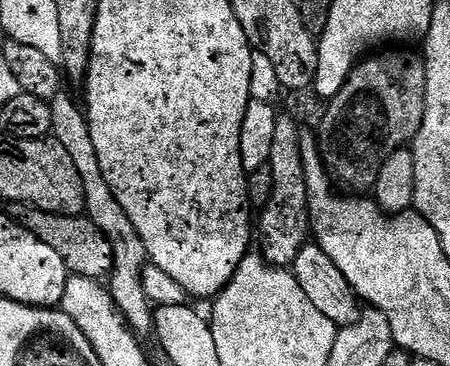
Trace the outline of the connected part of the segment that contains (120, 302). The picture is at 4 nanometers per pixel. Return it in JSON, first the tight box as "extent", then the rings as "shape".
{"extent":[50,91,153,335],"shape":[[[61,91],[50,101],[52,107],[51,136],[56,138],[70,159],[74,159],[74,168],[78,171],[78,179],[82,179],[84,192],[84,213],[110,239],[110,247],[114,251],[112,272],[106,278],[106,288],[112,295],[112,301],[120,311],[120,316],[128,322],[128,328],[137,335],[151,334],[153,306],[146,299],[146,291],[142,291],[142,271],[149,264],[148,252],[142,243],[142,235],[138,235],[134,223],[130,223],[130,215],[122,211],[122,203],[114,199],[114,191],[110,191],[110,183],[106,183],[106,175],[102,175],[102,163],[98,163],[98,151],[94,151],[94,139],[90,139],[90,127],[85,110],[76,105]]]}

